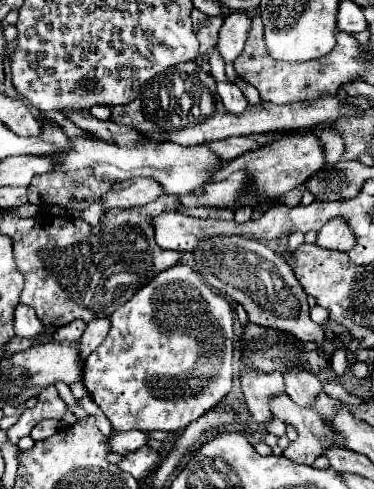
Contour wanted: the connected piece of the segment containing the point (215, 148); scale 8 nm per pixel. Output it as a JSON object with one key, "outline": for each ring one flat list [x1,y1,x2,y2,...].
{"outline":[[240,136,240,138,224,138,216,142,206,142,206,146,210,146,212,152,220,154,222,160,232,160,246,154,248,150,254,150,258,144,254,136]]}

